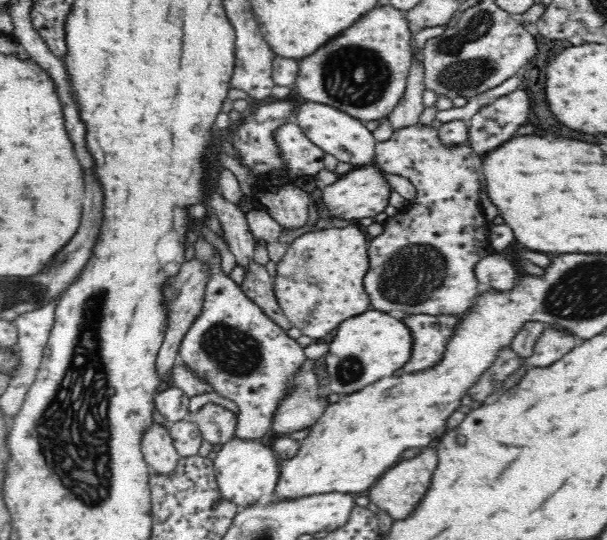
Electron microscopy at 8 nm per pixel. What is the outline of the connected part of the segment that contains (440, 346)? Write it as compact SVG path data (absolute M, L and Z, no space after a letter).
M417 313L401 318L413 338L411 359L402 368L405 373L421 373L441 361L456 331L460 315Z

